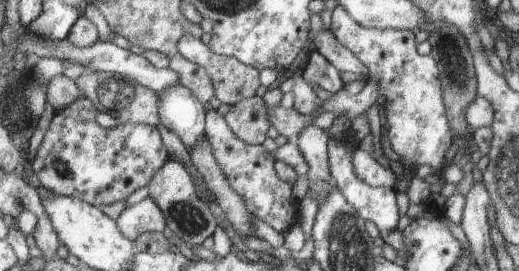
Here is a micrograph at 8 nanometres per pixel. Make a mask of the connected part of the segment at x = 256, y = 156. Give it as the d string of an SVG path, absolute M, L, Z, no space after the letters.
M210 109L205 115L205 138L212 146L216 160L232 188L242 194L248 210L254 217L258 217L262 222L266 222L278 233L292 228L297 221L298 205L294 197L293 186L282 181L274 170L275 156L268 152L262 145L246 144L239 140L230 126L226 123L224 116L218 114L216 110Z

